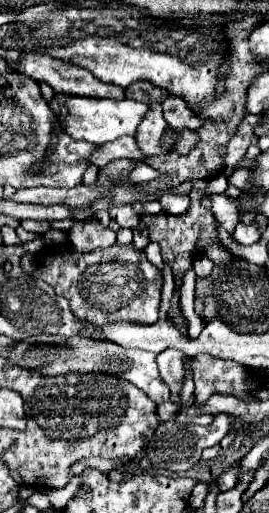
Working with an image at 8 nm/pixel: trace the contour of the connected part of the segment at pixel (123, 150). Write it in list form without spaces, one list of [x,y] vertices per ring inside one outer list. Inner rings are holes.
[[[118,137],[116,141],[112,141],[108,145],[100,145],[100,153],[96,153],[96,157],[92,157],[92,163],[102,169],[106,163],[120,159],[120,157],[144,159],[144,153],[140,149],[136,149],[134,137]]]

